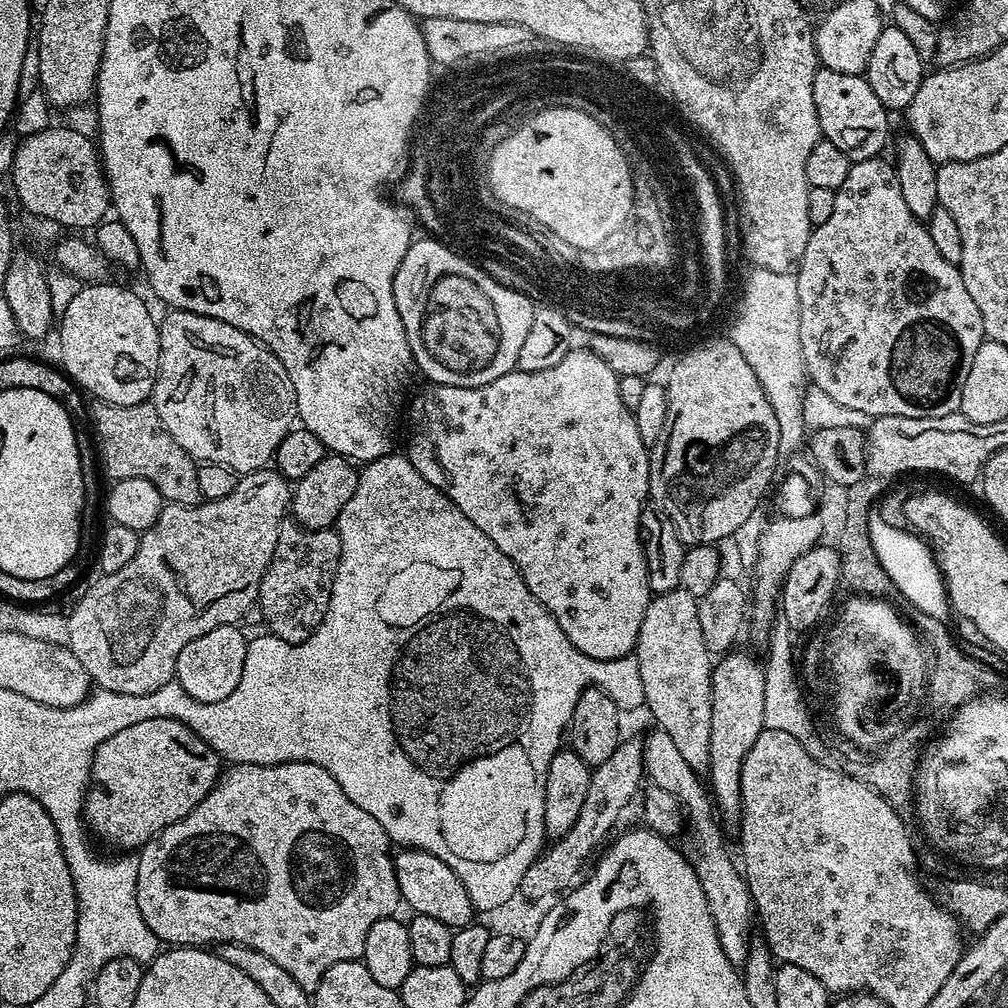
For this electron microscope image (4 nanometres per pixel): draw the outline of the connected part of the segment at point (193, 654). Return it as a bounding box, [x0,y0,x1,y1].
[175,624,249,702]

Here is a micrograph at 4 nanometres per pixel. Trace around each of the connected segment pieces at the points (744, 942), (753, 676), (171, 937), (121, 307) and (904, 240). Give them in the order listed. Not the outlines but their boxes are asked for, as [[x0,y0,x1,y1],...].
[[643,728,754,968],[706,651,766,826],[136,762,402,993],[58,282,160,406],[795,158,984,418]]

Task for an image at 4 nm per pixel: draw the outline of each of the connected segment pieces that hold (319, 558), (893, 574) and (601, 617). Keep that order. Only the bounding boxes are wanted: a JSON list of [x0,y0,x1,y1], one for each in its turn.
[[258,522,340,644],[869,514,950,621],[406,350,650,659]]

